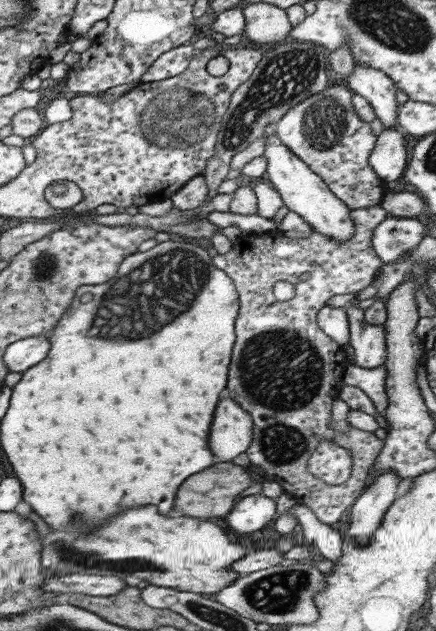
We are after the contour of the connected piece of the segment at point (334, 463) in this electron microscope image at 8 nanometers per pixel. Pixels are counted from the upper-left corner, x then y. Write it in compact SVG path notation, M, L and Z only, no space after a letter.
M329 439L319 441L310 457L310 473L329 486L341 484L351 477L350 452Z

